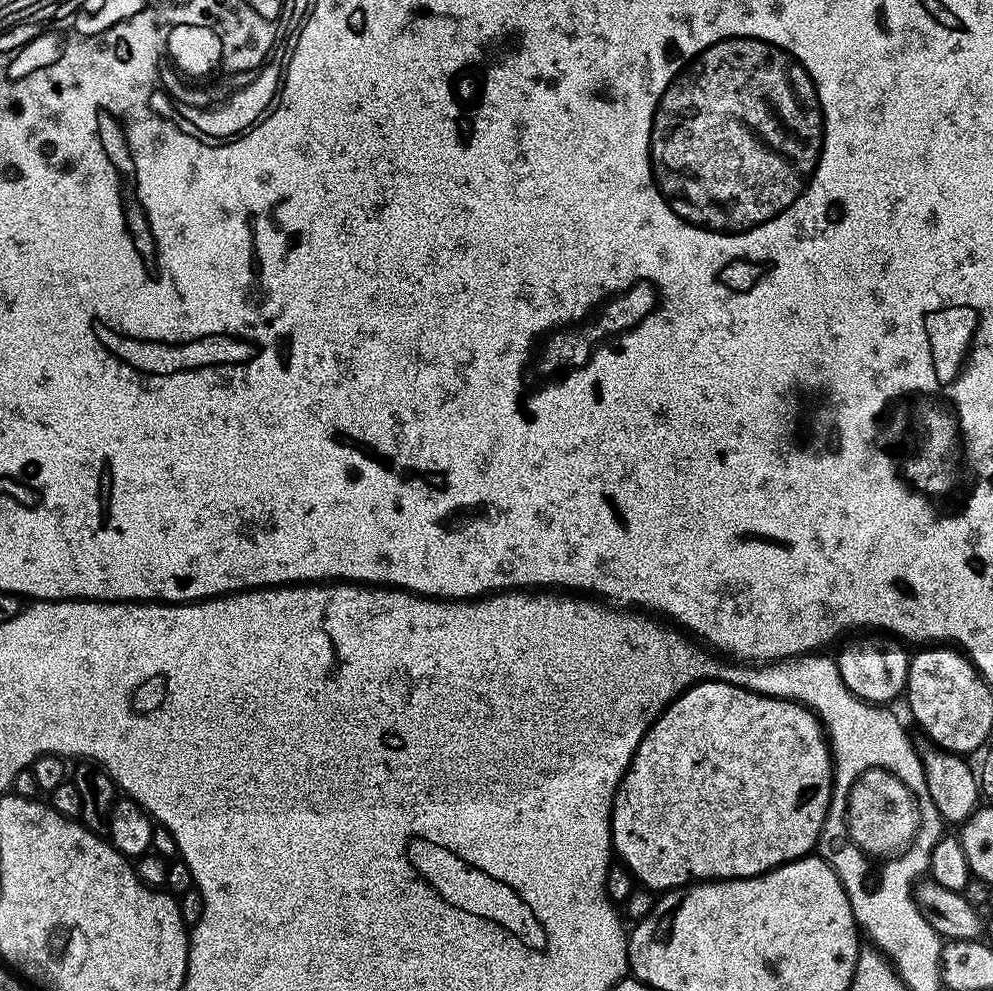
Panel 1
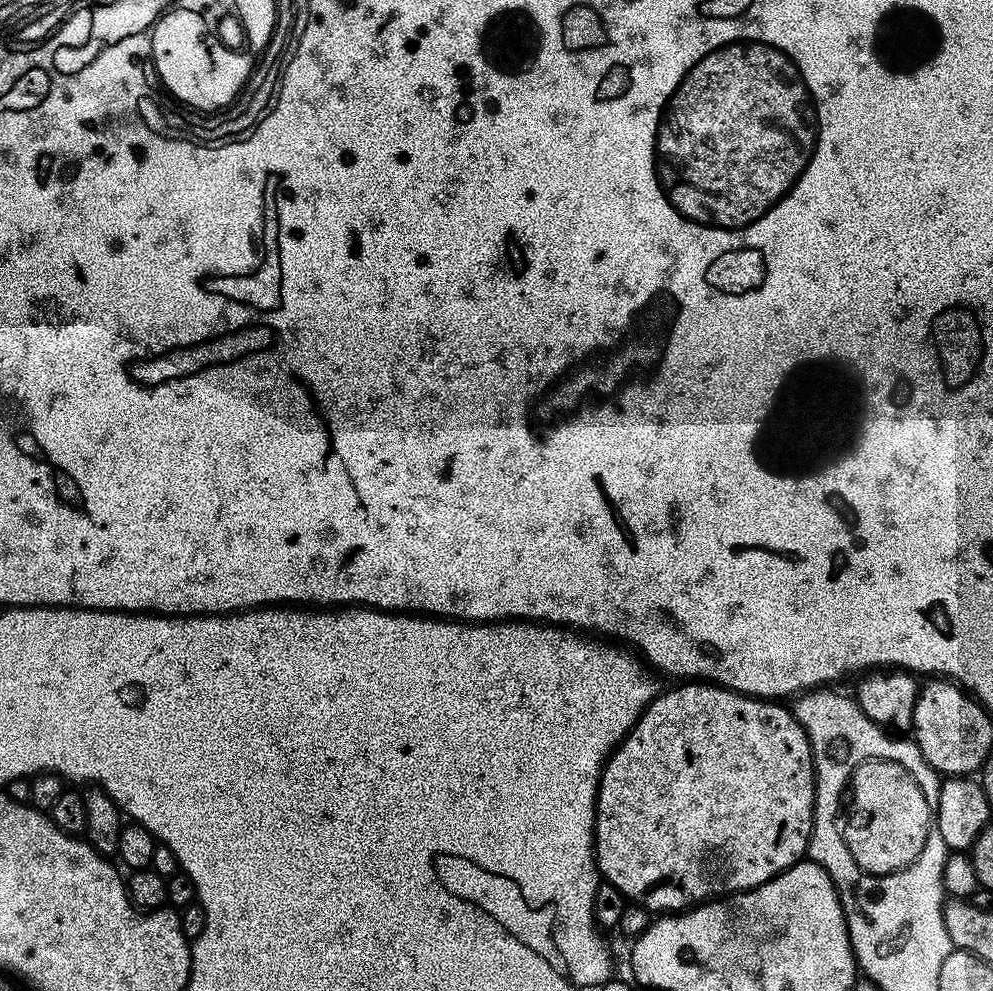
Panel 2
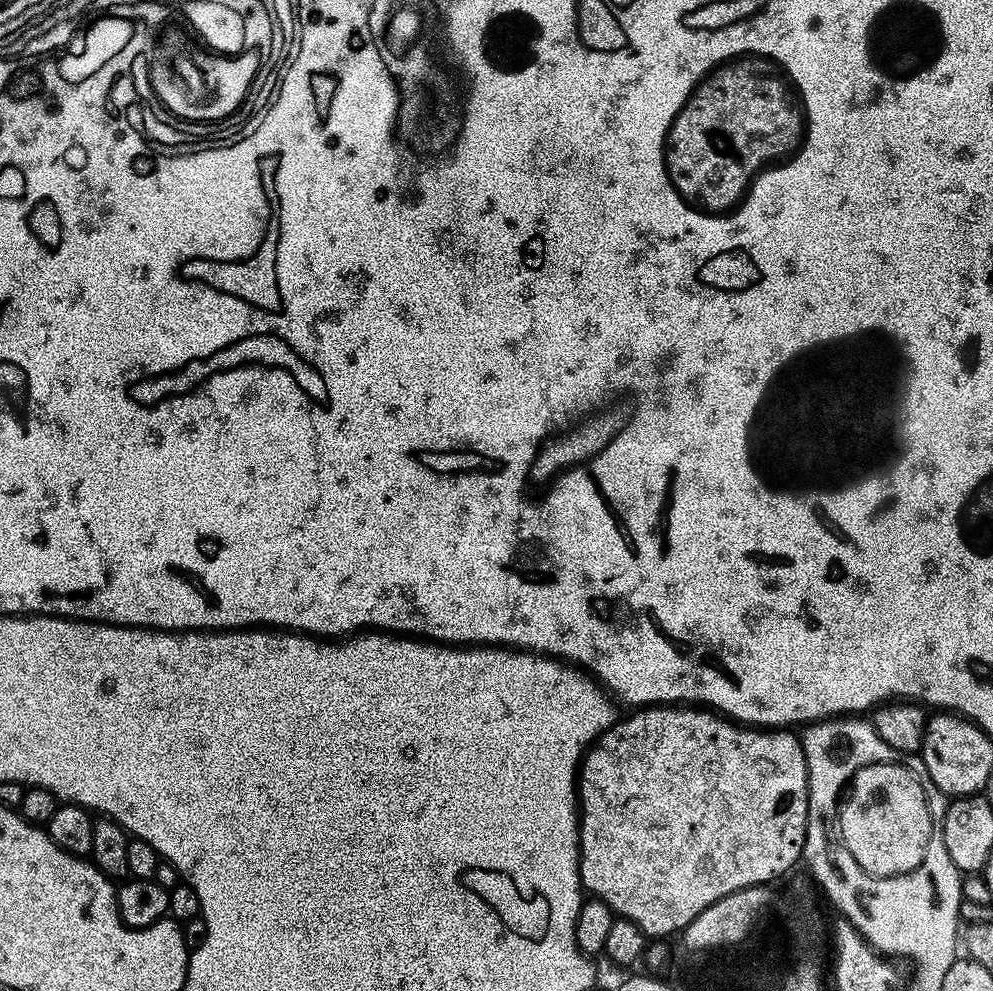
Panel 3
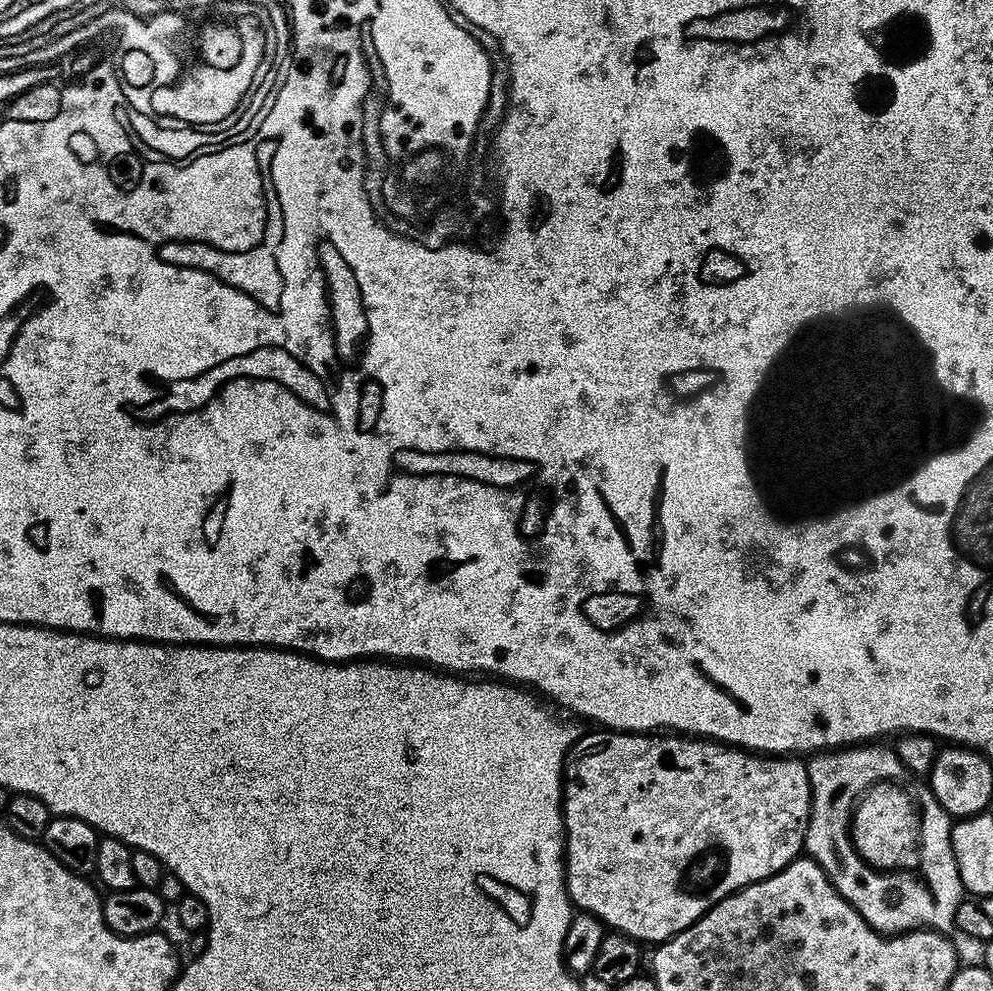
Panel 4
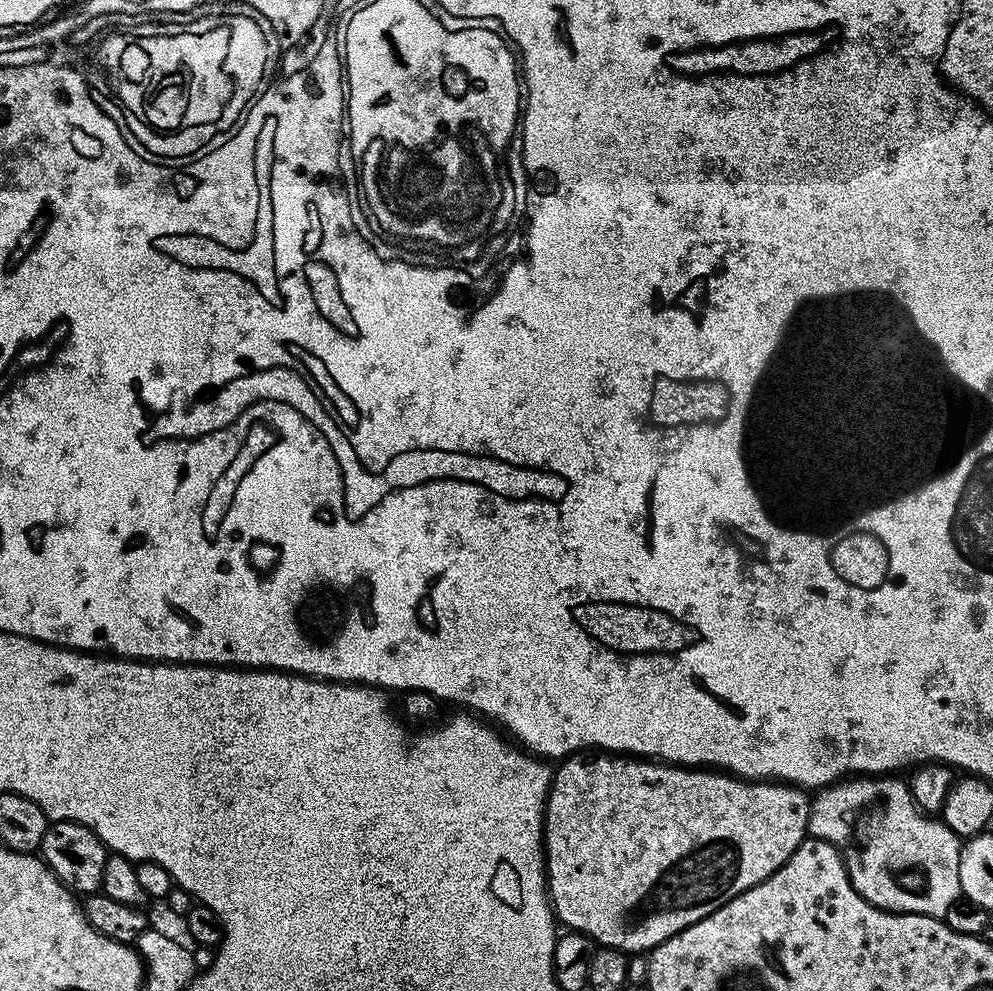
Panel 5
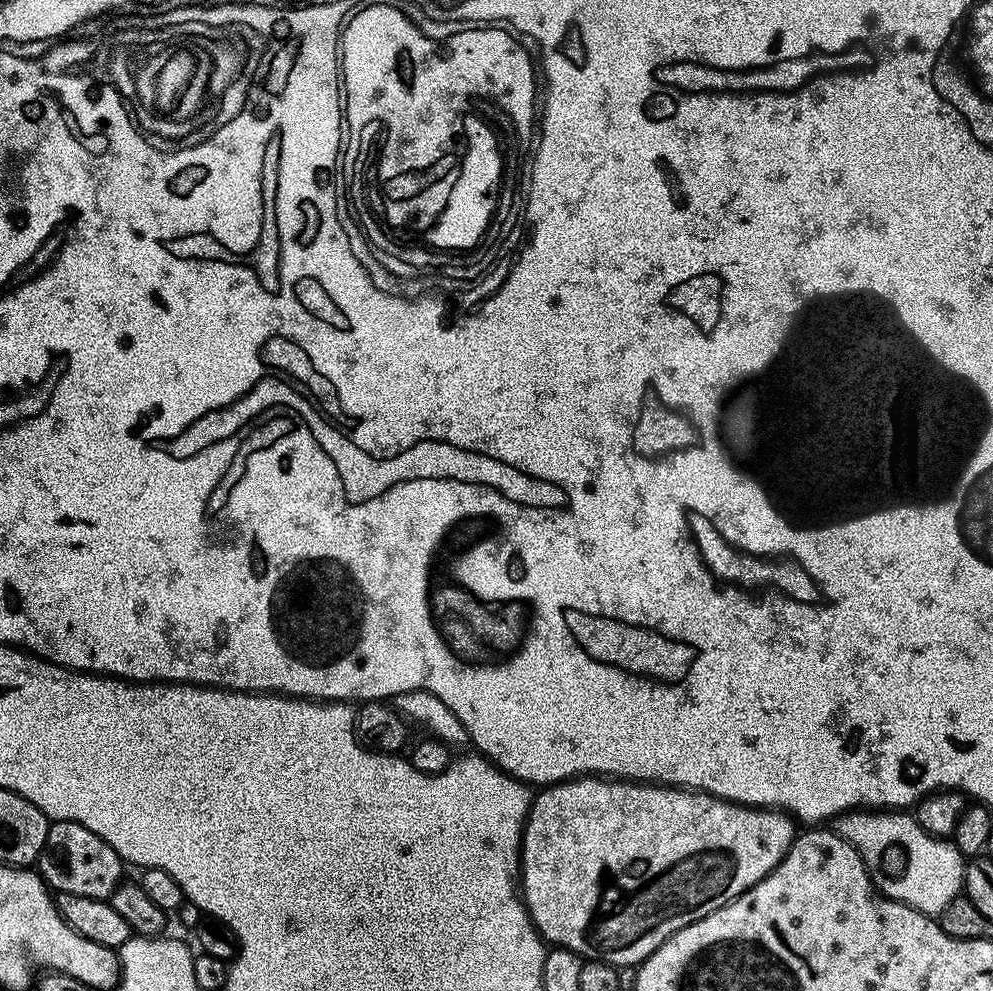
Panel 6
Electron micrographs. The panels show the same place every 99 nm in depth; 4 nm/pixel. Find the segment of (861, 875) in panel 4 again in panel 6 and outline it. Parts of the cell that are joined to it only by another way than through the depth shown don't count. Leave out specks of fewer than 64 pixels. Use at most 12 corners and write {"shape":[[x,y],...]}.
{"shape":[[900,810],[834,830],[875,891],[936,918],[963,893],[965,856]]}

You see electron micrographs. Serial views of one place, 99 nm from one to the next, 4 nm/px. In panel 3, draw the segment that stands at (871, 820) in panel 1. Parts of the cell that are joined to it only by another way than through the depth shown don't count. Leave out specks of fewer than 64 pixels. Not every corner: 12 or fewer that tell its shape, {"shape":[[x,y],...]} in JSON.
{"shape":[[903,763],[850,782],[840,838],[880,879],[920,867],[934,838]]}

